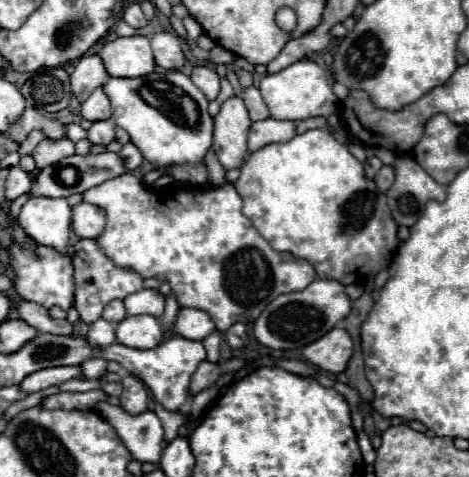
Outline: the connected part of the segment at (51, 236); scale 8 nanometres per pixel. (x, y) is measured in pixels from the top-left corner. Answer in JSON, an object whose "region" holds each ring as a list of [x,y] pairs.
{"region":[[[31,196],[23,204],[17,222],[37,244],[67,254],[71,232],[71,206],[65,198]]]}

